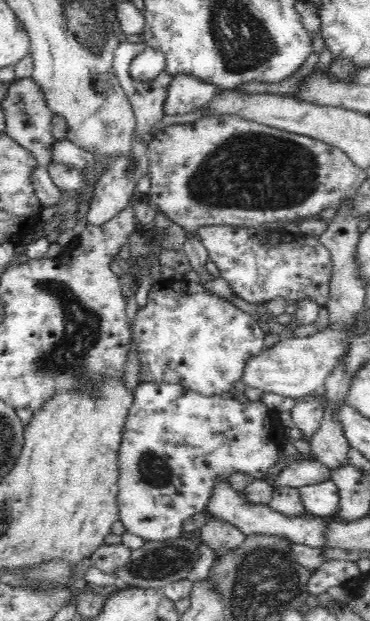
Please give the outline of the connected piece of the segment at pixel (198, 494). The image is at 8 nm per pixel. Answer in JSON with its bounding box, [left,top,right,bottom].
[116,382,283,541]

